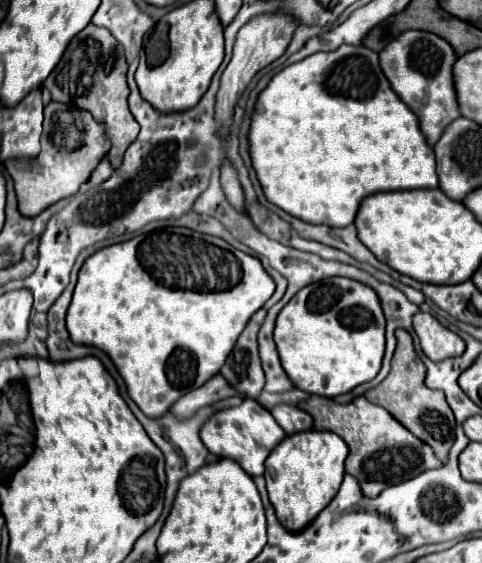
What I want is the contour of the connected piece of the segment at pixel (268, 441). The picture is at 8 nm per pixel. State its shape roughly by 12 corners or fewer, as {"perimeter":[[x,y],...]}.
{"perimeter":[[255,399],[217,411],[203,445],[251,477],[285,439]]}

